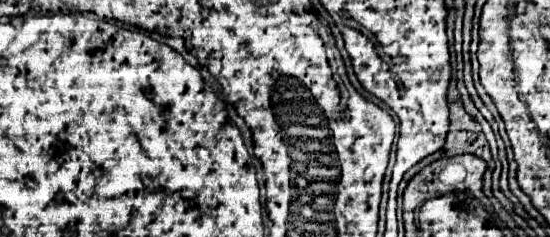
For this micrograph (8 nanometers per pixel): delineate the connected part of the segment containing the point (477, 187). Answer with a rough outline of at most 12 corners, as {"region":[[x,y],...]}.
{"region":[[459,155],[455,161],[467,169],[467,191],[485,205],[483,175],[487,163],[475,155]]}

